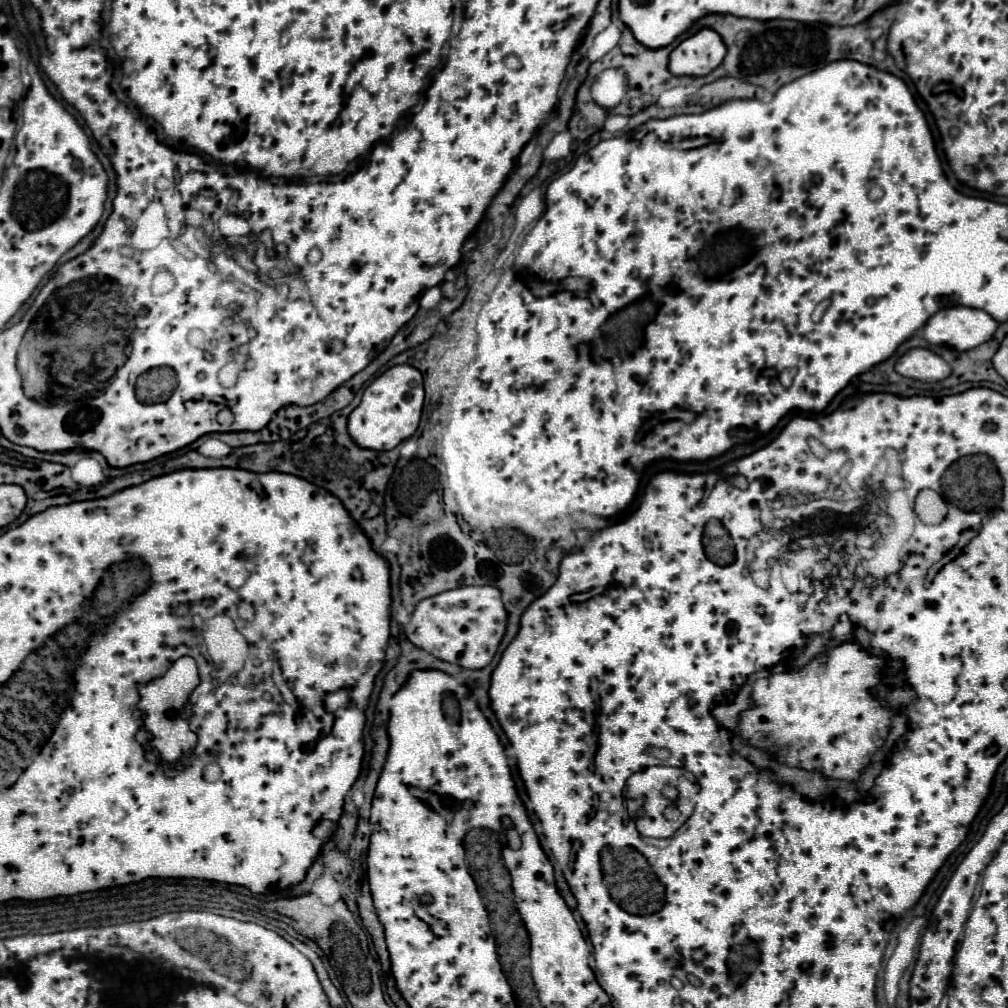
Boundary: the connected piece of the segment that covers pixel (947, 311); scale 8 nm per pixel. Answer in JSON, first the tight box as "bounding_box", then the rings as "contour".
{"bounding_box":[922,305,998,351],"contour":[[[954,305],[936,311],[922,327],[922,335],[932,345],[946,345],[958,351],[968,351],[988,341],[996,327],[998,321],[986,311]]]}

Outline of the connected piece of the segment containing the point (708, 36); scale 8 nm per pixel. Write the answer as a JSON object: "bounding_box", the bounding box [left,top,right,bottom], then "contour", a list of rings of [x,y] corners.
{"bounding_box":[668,27,726,77],"contour":[[[702,27],[694,35],[686,37],[670,53],[668,69],[676,77],[706,77],[726,57],[724,39],[710,27]]]}

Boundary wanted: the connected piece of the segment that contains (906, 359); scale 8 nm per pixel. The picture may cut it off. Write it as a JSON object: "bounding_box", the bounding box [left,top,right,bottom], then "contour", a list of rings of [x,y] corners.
{"bounding_box":[896,347,950,381],"contour":[[[914,347],[896,361],[896,371],[920,381],[940,381],[950,375],[950,365],[930,349]]]}

